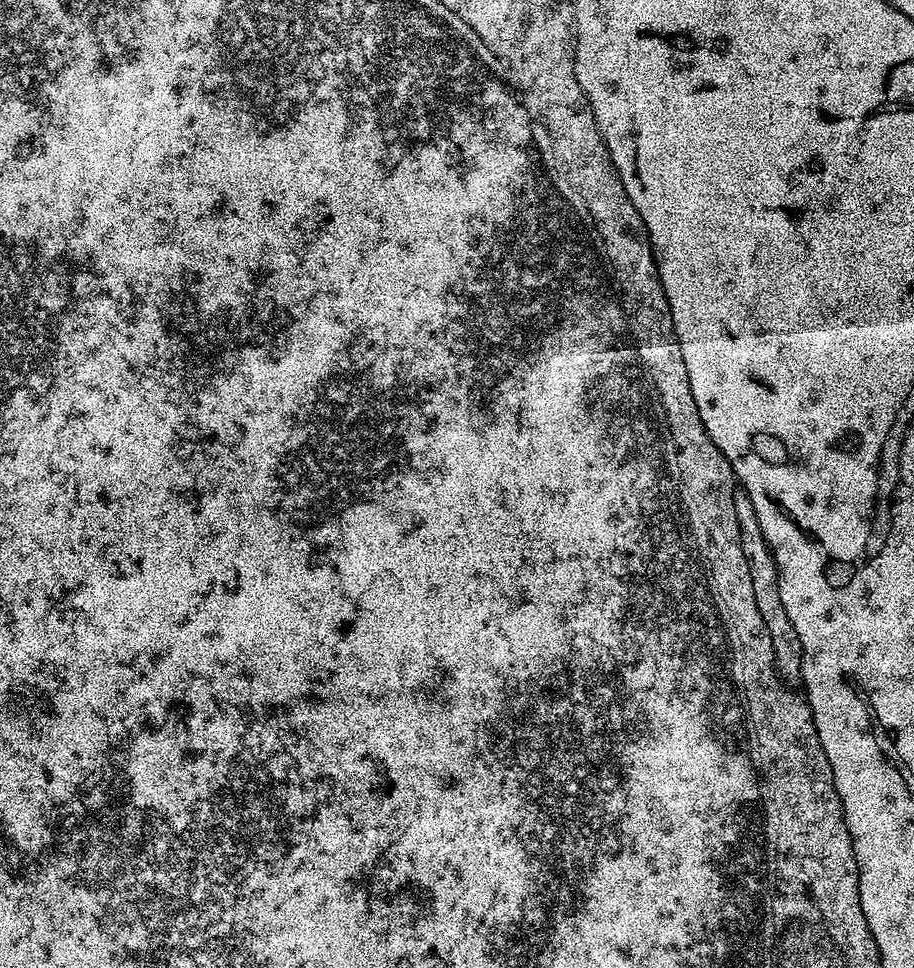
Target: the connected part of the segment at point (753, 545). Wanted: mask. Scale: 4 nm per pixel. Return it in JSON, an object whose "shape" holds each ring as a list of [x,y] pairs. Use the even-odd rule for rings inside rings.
{"shape":[[[742,490],[737,491],[734,498],[734,514],[740,527],[740,545],[746,554],[746,562],[750,566],[750,582],[754,586],[754,602],[758,602],[758,614],[762,614],[762,622],[766,622],[766,630],[770,634],[772,649],[776,655],[776,670],[781,680],[789,686],[801,683],[802,642],[798,642],[798,630],[790,622],[790,614],[786,614],[786,606],[782,606],[780,593],[780,575],[772,557],[772,547],[762,534],[762,526],[758,526],[758,514],[754,514],[754,502]]]}

